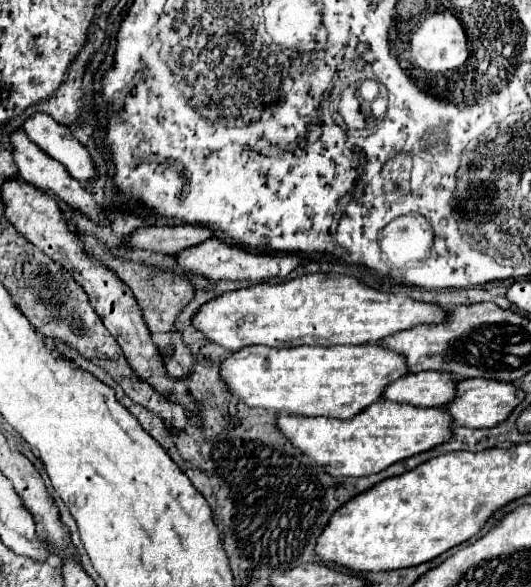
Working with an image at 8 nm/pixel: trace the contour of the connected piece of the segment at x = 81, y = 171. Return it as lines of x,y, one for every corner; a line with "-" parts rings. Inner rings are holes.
37,111
25,121
23,129
39,149
63,163
77,181
83,183
95,175
95,165
87,149
75,141
69,129
57,123
51,115

